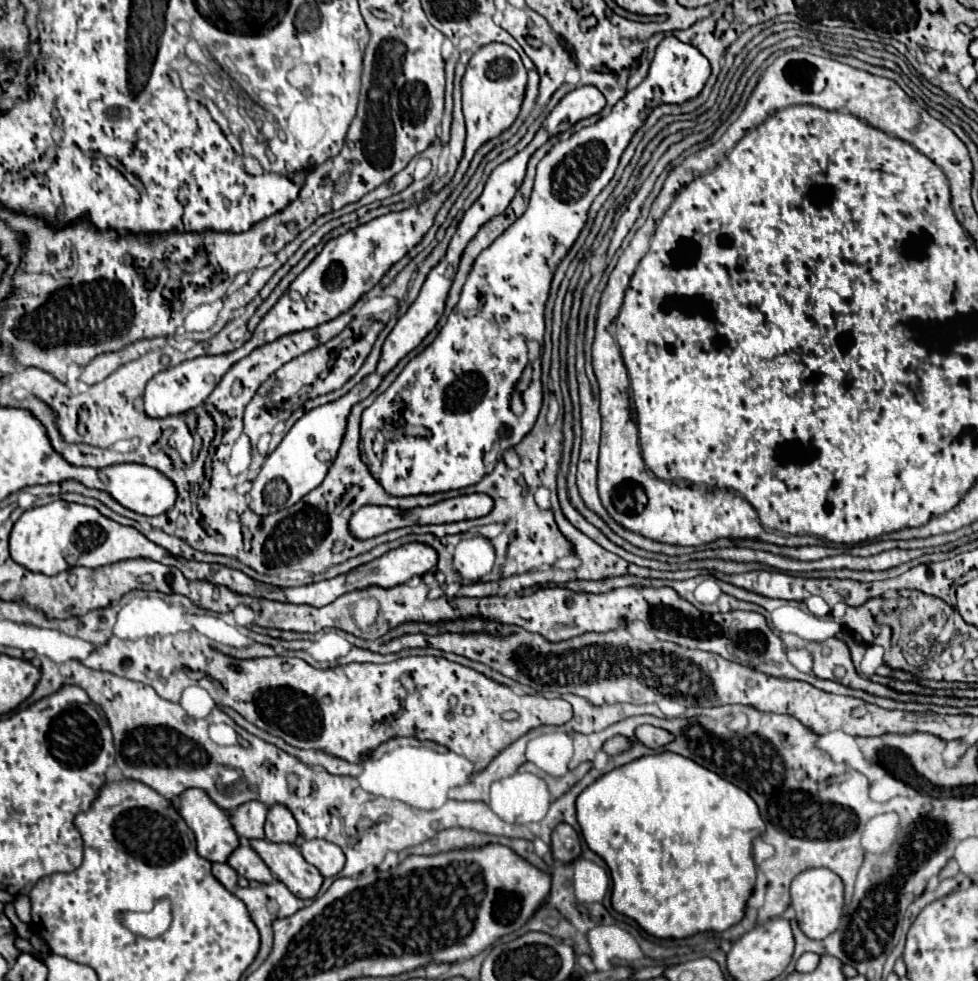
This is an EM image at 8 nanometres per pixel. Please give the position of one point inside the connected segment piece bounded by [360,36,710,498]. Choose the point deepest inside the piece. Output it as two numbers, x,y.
460,388

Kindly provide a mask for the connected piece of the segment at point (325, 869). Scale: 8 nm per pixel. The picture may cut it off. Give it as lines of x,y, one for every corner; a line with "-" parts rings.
306,840
300,846
300,852
308,864
312,864
320,870
320,874
324,878
338,876
338,872
342,872
344,864
346,864
344,852
336,844
326,842
326,840

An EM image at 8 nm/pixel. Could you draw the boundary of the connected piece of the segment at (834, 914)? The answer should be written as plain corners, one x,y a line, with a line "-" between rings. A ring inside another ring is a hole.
810,868
800,872
790,886
790,906
796,912
796,920
800,930
812,938
812,940
824,940
826,936
830,936
838,924
840,924
840,916
842,916
842,906
844,906
844,884
842,880
828,868

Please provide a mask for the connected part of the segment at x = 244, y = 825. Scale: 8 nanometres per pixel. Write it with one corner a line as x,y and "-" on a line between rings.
248,802
230,814
236,834
244,840
264,840
264,820
268,808
260,802

